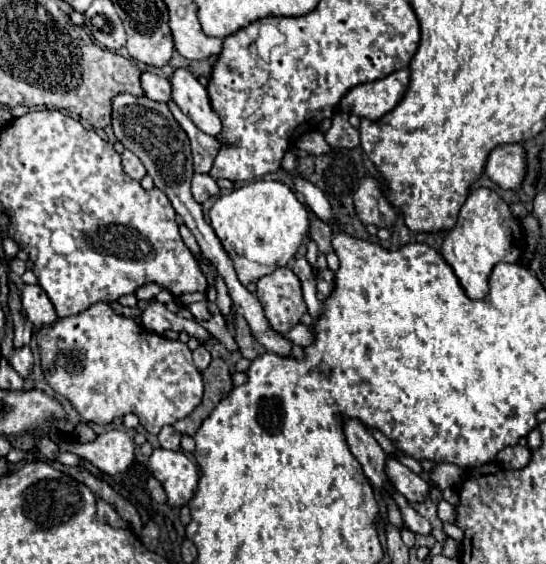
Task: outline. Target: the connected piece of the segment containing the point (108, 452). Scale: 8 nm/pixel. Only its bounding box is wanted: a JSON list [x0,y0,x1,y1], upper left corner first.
[58,429,135,475]

